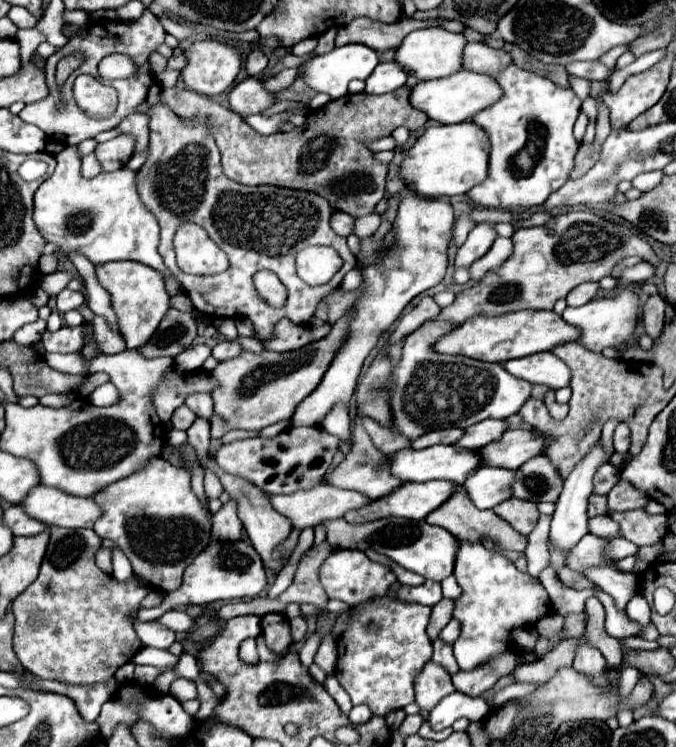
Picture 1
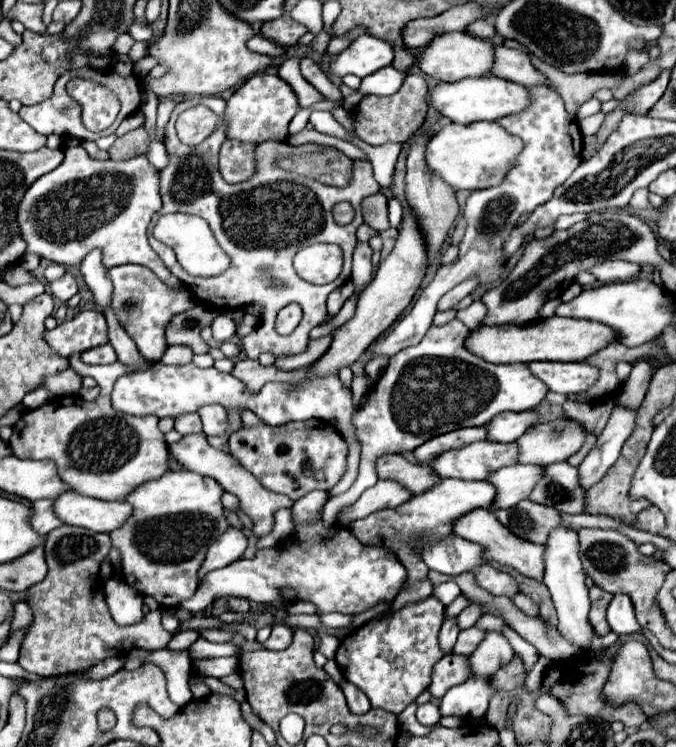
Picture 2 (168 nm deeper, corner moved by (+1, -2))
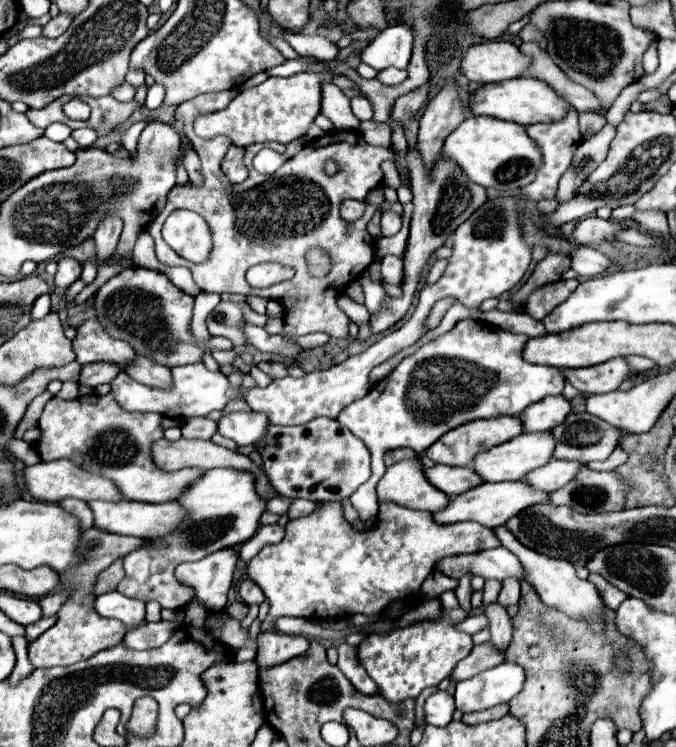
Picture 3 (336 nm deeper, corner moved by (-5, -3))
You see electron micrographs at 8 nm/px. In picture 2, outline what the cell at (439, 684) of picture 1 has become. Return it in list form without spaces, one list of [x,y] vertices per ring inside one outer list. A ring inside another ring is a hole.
[[[454,653],[452,655],[444,655],[434,665],[432,683],[430,683],[428,691],[430,691],[430,695],[434,699],[440,699],[440,697],[444,697],[444,693],[450,687],[464,683],[468,677],[470,677],[470,665],[468,665],[466,657],[460,657],[460,655],[454,655]]]

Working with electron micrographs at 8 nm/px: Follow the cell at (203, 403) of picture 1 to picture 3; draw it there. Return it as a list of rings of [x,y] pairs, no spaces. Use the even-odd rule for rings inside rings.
[[[230,412],[218,420],[218,432],[232,438],[238,446],[246,446],[256,444],[266,434],[268,424],[260,412]]]

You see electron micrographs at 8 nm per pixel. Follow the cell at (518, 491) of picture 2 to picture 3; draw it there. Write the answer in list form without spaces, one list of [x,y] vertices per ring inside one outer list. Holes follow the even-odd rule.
[[[550,460],[550,464],[532,470],[524,480],[534,488],[554,492],[570,484],[570,480],[574,480],[574,476],[580,472],[582,466],[584,464],[578,464],[576,460]]]

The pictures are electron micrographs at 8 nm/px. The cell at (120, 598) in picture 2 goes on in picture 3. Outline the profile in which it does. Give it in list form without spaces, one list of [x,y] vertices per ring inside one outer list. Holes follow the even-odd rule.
[[[116,590],[98,596],[94,600],[94,610],[104,618],[122,620],[130,628],[144,620],[144,604],[134,598],[126,598]]]

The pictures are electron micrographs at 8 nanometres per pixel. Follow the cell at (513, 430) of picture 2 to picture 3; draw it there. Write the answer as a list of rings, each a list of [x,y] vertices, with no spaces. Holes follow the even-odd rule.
[[[546,396],[546,400],[540,400],[538,404],[526,408],[520,418],[526,432],[544,432],[562,424],[562,420],[566,420],[570,414],[570,408],[570,400],[564,396]]]

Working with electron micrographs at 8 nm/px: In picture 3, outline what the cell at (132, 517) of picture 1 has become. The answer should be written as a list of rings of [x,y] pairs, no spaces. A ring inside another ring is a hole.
[[[232,468],[208,470],[200,480],[186,488],[178,502],[188,510],[188,520],[184,520],[182,528],[166,538],[152,540],[150,546],[134,550],[124,558],[124,578],[116,588],[124,596],[142,602],[156,600],[162,608],[170,610],[184,608],[194,598],[194,590],[174,578],[174,568],[182,562],[202,560],[216,550],[242,544],[252,538],[266,506],[262,496],[256,492],[254,474]]]

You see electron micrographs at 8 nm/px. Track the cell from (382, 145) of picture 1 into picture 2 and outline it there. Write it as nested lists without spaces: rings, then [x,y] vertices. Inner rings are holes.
[[[312,111],[308,121],[310,121],[310,123],[314,125],[314,129],[320,131],[320,133],[338,137],[338,139],[342,139],[342,141],[352,141],[352,139],[350,139],[350,133],[332,117],[330,111]]]

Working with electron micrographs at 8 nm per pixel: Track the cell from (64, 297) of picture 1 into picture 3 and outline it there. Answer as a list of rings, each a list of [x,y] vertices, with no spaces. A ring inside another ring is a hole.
[[[58,258],[58,272],[56,272],[56,284],[54,288],[56,290],[66,290],[72,282],[76,282],[80,278],[80,272],[82,272],[82,266],[78,260],[74,258]]]

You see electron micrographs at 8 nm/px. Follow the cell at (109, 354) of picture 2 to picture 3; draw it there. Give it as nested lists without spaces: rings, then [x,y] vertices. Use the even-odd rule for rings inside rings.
[[[86,364],[80,372],[78,382],[90,388],[96,388],[100,384],[110,384],[114,380],[114,376],[120,372],[120,368],[116,368],[114,364]]]

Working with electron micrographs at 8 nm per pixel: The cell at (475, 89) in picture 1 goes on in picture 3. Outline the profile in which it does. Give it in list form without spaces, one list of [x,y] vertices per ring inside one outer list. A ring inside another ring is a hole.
[[[522,76],[522,78],[498,82],[498,84],[482,86],[480,90],[476,90],[472,94],[470,108],[478,116],[494,116],[498,120],[510,120],[510,122],[528,126],[534,122],[554,122],[554,120],[566,118],[570,104],[566,100],[562,100],[562,96],[558,96],[554,92],[554,88],[550,88],[546,82],[542,82],[538,78]]]

